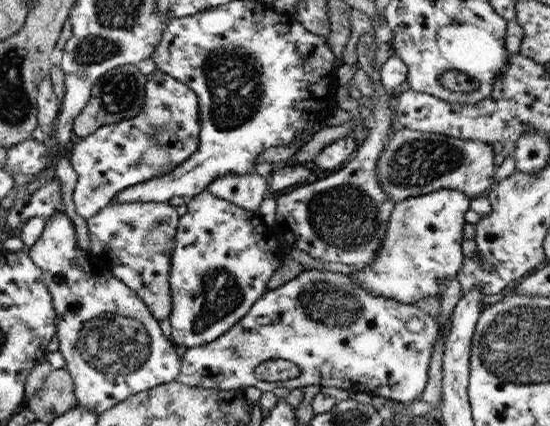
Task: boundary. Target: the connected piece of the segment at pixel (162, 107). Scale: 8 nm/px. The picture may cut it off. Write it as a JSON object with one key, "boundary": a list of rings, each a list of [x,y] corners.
{"boundary":[[[156,69],[147,76],[145,103],[146,107],[135,117],[97,129],[74,143],[67,154],[77,172],[73,203],[83,219],[111,204],[122,189],[170,173],[199,148],[200,108],[191,88]]]}

